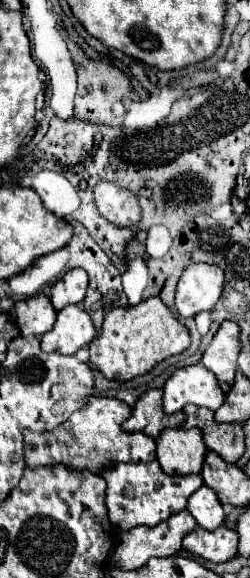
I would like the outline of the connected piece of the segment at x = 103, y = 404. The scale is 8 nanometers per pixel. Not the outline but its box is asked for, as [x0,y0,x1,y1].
[23,397,155,473]

